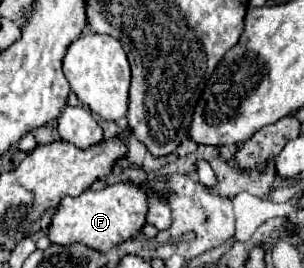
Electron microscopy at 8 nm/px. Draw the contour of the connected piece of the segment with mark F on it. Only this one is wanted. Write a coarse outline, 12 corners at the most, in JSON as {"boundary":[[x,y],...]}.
{"boundary":[[147,184],[65,196],[49,224],[59,246],[107,252],[135,238]]}

